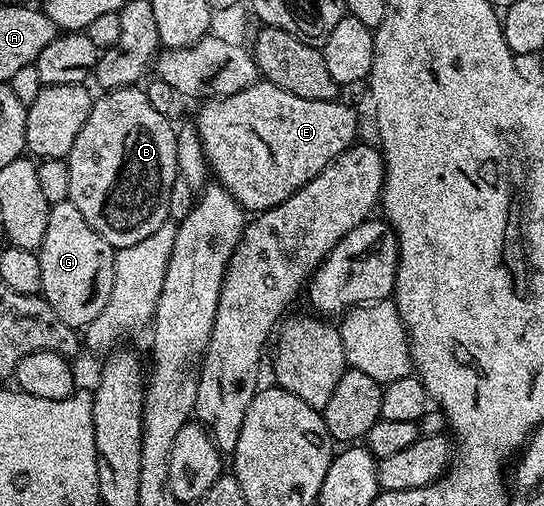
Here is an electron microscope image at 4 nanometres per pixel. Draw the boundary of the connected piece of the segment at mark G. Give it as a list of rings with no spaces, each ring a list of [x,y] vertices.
[[[70,199],[51,207],[48,230],[44,230],[44,242],[37,250],[42,283],[40,295],[70,328],[85,329],[104,310],[112,294],[115,251],[106,239],[92,230]]]

